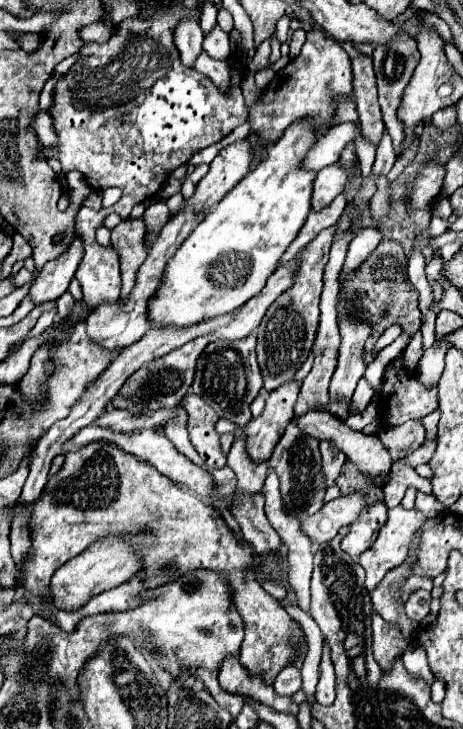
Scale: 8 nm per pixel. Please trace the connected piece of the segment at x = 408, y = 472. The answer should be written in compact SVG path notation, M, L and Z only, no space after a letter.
M406 456L398 458L390 470L390 478L384 486L384 496L386 496L386 506L394 508L400 504L400 500L404 498L404 492L408 488L416 488L416 490L424 490L424 492L432 492L432 486L428 482L428 478L422 478L416 474L416 470L406 462Z

